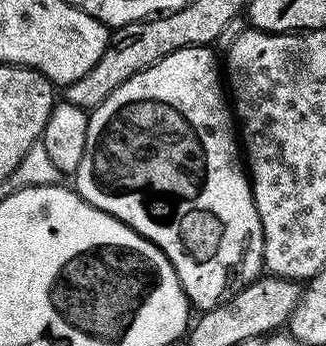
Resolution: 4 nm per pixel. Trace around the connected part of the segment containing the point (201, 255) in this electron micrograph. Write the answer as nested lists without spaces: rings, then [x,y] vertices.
[[[188,46],[182,50],[176,50],[153,66],[131,76],[131,80],[119,84],[119,88],[115,88],[115,92],[111,92],[107,100],[103,100],[103,104],[99,104],[99,108],[95,108],[89,114],[87,148],[83,148],[83,160],[75,175],[75,181],[77,181],[75,189],[83,201],[90,202],[95,208],[107,212],[113,218],[118,218],[139,236],[154,242],[165,253],[167,260],[171,260],[179,276],[179,284],[187,296],[190,307],[197,309],[198,306],[198,311],[201,312],[219,305],[226,297],[225,289],[228,286],[228,293],[235,295],[244,286],[256,282],[263,270],[263,228],[259,220],[259,212],[253,203],[253,188],[246,167],[239,157],[239,134],[235,129],[234,115],[227,105],[227,94],[223,89],[223,74],[219,69],[219,58],[216,58],[213,52],[207,46]]]

